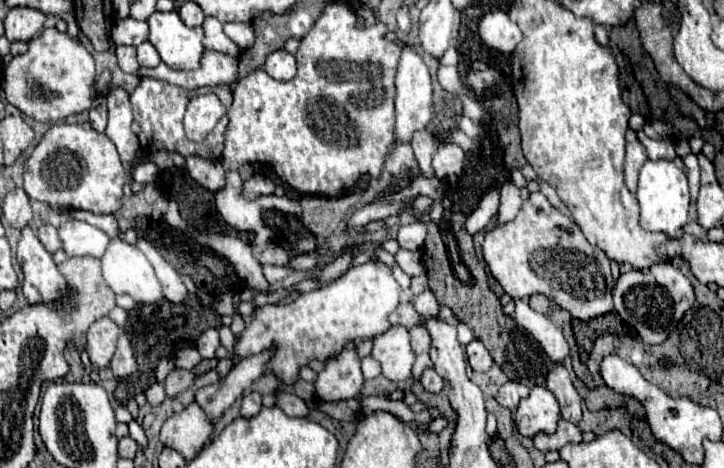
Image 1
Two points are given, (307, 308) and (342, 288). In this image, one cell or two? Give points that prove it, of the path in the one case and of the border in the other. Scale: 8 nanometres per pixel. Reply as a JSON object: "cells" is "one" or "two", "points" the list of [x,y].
{"cells":"one","points":[[323,298]]}

